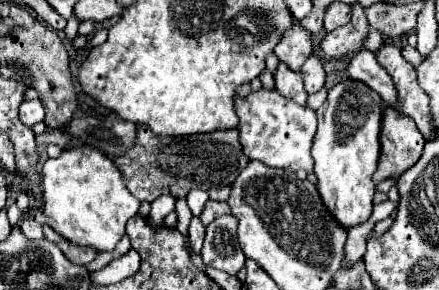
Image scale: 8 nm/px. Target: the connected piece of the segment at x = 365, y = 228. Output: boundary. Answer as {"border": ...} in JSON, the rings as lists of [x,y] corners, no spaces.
{"border":[[[366,221],[366,223],[362,223],[362,225],[356,225],[356,227],[348,229],[346,257],[344,257],[344,263],[342,263],[342,265],[350,263],[350,259],[352,259],[352,261],[354,261],[354,259],[358,261],[358,259],[364,255],[364,251],[366,251],[366,237],[368,237],[368,233],[372,231],[372,227],[374,227],[374,225],[370,225],[370,221]]]}

